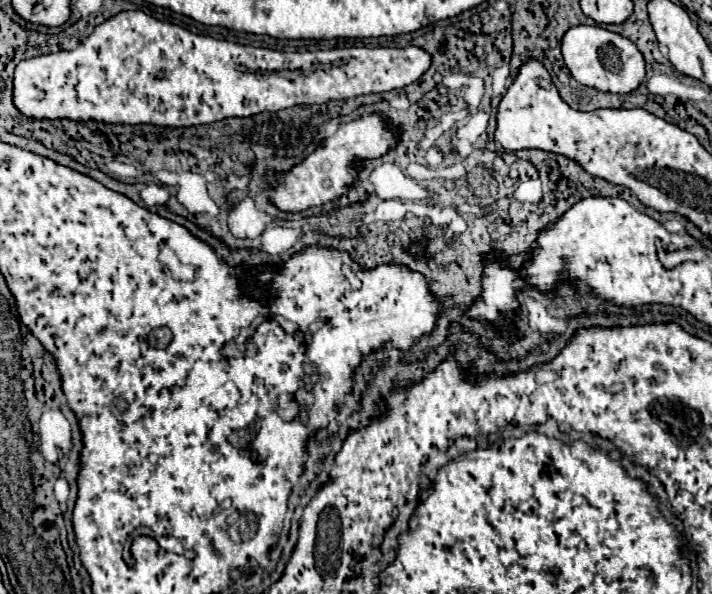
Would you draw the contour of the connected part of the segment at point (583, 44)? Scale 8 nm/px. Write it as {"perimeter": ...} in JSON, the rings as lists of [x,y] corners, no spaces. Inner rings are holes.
{"perimeter":[[[598,25],[572,27],[562,39],[562,55],[572,77],[586,87],[608,93],[632,93],[646,79],[646,61],[638,47],[630,39]]]}

